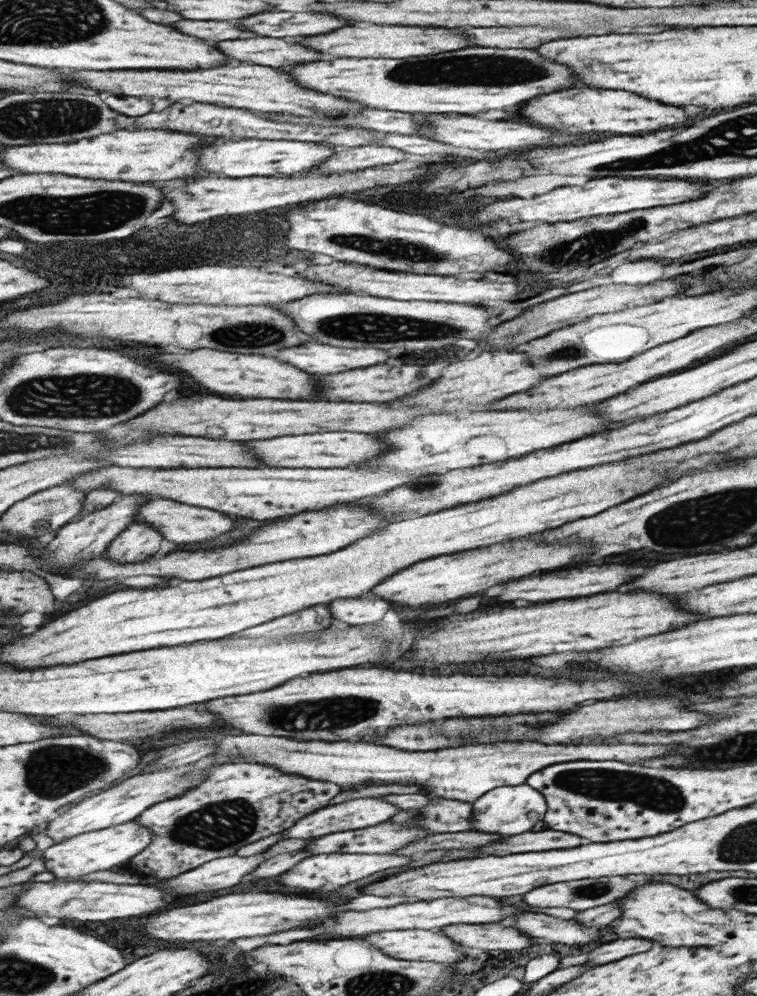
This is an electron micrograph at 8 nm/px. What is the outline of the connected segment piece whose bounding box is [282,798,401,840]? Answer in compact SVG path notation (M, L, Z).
M359 798L326 808L316 810L315 813L308 814L300 818L293 826L290 826L282 834L284 838L301 838L303 840L316 839L326 834L345 832L347 830L360 829L370 827L388 821L394 814L397 814L401 809L397 805L380 798Z

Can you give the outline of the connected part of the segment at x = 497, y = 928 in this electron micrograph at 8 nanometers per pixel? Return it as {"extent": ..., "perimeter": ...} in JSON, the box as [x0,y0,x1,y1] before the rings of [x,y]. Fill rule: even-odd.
{"extent":[441,924,538,950],"perimeter":[[[450,924],[441,931],[463,948],[481,950],[519,950],[538,942],[521,934],[516,928],[503,928],[503,924]]]}

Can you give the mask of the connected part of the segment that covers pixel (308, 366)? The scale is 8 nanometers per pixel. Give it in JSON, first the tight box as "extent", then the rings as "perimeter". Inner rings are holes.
{"extent":[277,342,387,374],"perimeter":[[[308,342],[285,348],[277,356],[309,374],[337,374],[355,368],[372,367],[387,362],[387,350],[377,348],[347,348],[327,346],[321,342]]]}

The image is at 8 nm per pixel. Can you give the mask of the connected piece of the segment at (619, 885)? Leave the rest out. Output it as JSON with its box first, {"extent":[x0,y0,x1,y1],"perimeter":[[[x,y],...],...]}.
{"extent":[519,874,651,910],"perimeter":[[[631,874],[631,876],[609,876],[609,878],[585,878],[567,882],[555,882],[546,886],[533,888],[531,892],[520,894],[519,898],[535,908],[571,908],[571,910],[587,910],[601,904],[609,904],[620,899],[635,887],[651,884],[651,878],[646,874]]]}

